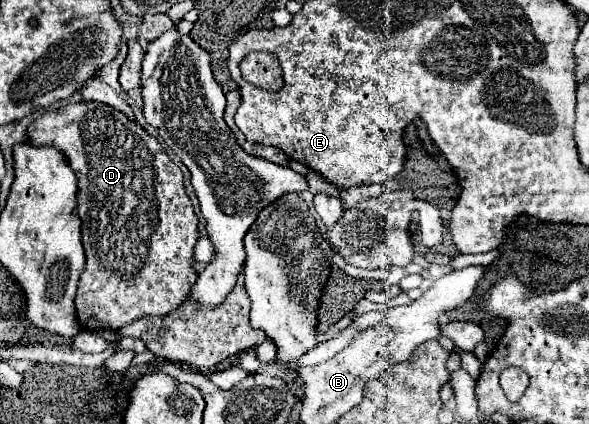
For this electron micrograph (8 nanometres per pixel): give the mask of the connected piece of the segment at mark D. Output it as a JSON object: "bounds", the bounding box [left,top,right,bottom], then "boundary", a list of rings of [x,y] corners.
{"bounds":[27,101,199,331],"boundary":[[[81,101],[81,103],[71,103],[71,105],[65,105],[61,107],[59,111],[51,111],[51,113],[45,113],[41,119],[33,121],[29,127],[27,127],[27,141],[33,145],[33,147],[55,147],[57,151],[65,153],[75,177],[79,179],[79,193],[77,193],[77,213],[83,221],[83,247],[85,247],[85,255],[87,255],[87,263],[85,263],[85,269],[81,273],[81,279],[79,279],[79,291],[77,291],[77,297],[75,297],[75,309],[77,309],[77,319],[79,319],[79,325],[83,331],[97,331],[97,329],[111,329],[111,331],[119,331],[121,327],[145,317],[145,315],[169,315],[171,311],[175,311],[183,301],[185,297],[189,295],[191,287],[195,285],[195,281],[199,279],[199,271],[195,267],[195,257],[193,257],[193,249],[195,249],[195,243],[199,239],[199,219],[193,211],[193,205],[191,205],[191,199],[187,197],[185,193],[185,185],[183,185],[183,173],[181,169],[171,161],[171,157],[167,153],[163,153],[163,147],[161,143],[151,137],[141,125],[129,121],[123,113],[115,111],[113,107],[107,107],[103,103],[95,103],[95,101]]]}

